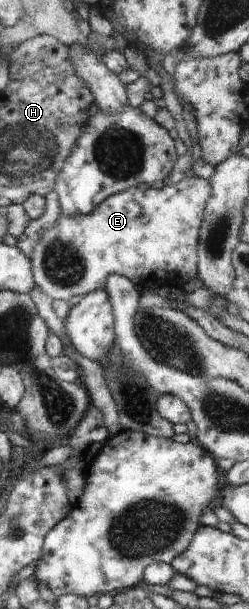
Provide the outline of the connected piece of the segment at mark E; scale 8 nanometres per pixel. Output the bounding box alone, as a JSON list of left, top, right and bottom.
[31,177,211,301]

